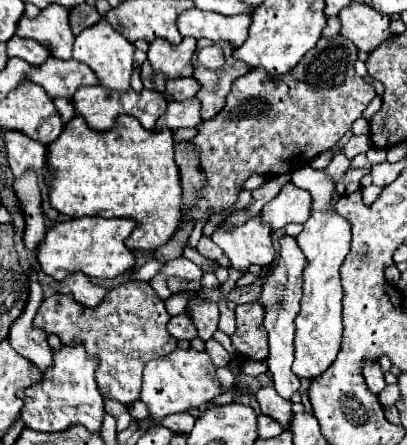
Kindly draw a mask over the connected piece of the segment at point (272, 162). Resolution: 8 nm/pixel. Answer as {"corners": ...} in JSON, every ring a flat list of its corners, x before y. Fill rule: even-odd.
{"corners":[[335,35,333,39,323,39,315,45,315,49,307,51,303,55,303,61,295,65,295,69,283,73,283,77,269,77,265,69,251,69,247,75,241,75,233,81,233,87,227,95,223,111,213,117,211,121,205,121,199,125,199,133,195,137,195,145,201,155,203,171,207,173,207,187,197,199,197,207,191,209,193,221,185,225,183,231,177,231,173,238,165,245,153,252,153,257,163,263,176,259,183,255,187,237,195,223,203,217,207,209,213,209,215,213,233,207,237,201,237,195,241,193,243,181,253,175,283,175,293,173,301,165,309,165,309,161,323,151,331,151,339,147,339,140,347,129,351,129,353,121,361,117,365,107,375,97,375,89,355,73,355,61,357,61,357,49,351,41,347,41,341,35]]}

